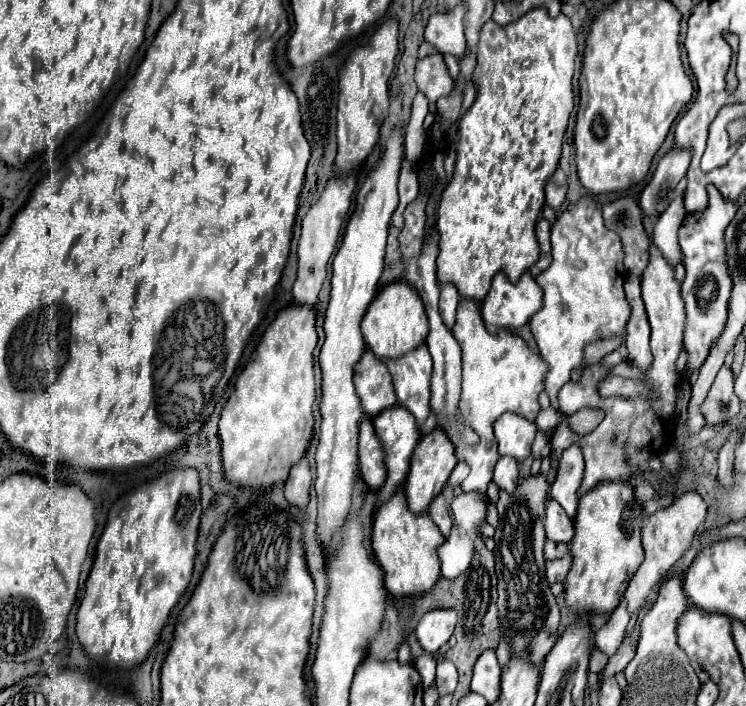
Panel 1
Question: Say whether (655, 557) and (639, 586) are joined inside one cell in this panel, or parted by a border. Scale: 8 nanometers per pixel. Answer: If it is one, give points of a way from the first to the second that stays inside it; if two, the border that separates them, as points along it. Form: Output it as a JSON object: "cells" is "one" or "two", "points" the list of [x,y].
{"cells":"one","points":[[649,573]]}

